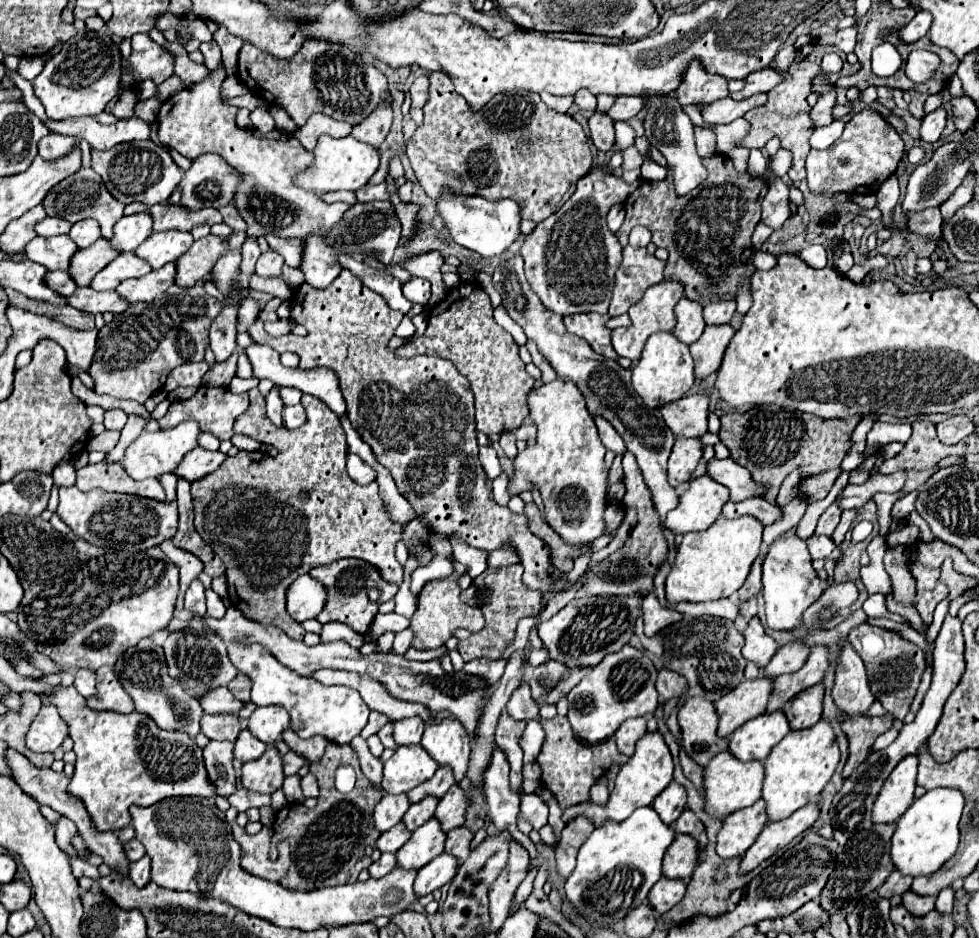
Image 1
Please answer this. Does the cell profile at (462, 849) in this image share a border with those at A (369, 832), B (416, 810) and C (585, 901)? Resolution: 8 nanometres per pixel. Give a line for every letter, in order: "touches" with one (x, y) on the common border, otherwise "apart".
A: apart
B: apart
C: apart

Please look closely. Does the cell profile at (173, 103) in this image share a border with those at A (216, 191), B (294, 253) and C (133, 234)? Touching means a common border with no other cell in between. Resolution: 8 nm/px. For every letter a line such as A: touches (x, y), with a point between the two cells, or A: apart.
A: touches (228, 165)
B: touches (285, 237)
C: apart

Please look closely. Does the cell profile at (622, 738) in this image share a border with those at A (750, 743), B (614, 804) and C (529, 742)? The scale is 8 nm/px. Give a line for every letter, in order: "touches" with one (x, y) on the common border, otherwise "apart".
A: apart
B: touches (636, 742)
C: apart

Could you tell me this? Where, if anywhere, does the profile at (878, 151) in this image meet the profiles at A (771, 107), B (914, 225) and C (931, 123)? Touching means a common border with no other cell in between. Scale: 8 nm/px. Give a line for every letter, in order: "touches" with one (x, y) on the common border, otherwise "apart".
A: touches (804, 164)
B: apart
C: apart

